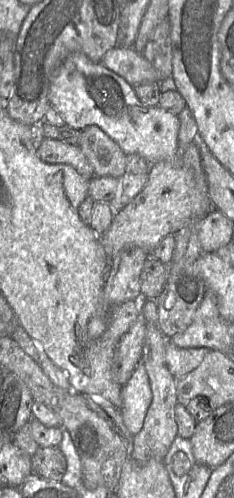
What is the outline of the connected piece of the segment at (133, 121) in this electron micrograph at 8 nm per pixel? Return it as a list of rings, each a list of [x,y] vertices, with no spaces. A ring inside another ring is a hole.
[[[84,53],[69,55],[56,71],[49,90],[51,107],[57,110],[66,126],[83,130],[97,126],[111,137],[127,154],[138,154],[150,165],[174,161],[179,157],[180,122],[159,106],[144,105],[132,87],[121,76],[101,62],[92,62]]]

